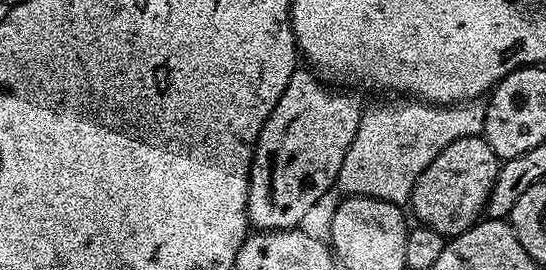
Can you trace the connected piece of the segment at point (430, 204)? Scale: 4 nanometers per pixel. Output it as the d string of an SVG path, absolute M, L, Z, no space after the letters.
M482 135L462 137L449 143L449 147L421 171L413 187L409 209L415 212L414 220L448 239L472 229L484 216L500 164L501 159Z

